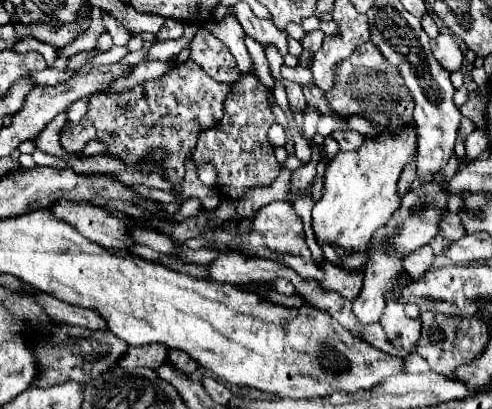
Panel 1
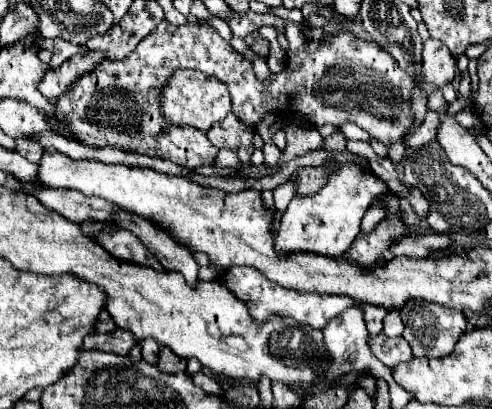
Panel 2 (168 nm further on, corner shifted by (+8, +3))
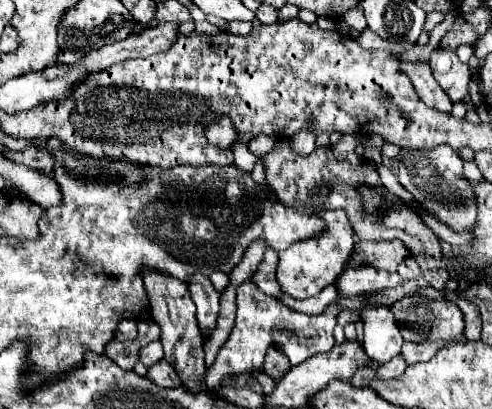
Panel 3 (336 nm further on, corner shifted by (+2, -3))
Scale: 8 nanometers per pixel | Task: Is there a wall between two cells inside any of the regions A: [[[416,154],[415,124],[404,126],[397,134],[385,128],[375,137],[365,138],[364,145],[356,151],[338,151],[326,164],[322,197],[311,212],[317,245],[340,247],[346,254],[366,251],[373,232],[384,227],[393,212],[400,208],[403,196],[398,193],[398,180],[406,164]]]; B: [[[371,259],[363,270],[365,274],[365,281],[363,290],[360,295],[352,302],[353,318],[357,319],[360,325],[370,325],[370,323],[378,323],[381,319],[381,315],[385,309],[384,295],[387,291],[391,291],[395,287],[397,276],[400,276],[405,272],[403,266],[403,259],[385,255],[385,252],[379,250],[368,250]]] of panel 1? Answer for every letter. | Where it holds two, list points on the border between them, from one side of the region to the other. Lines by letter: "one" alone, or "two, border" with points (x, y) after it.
A: one
B: one

